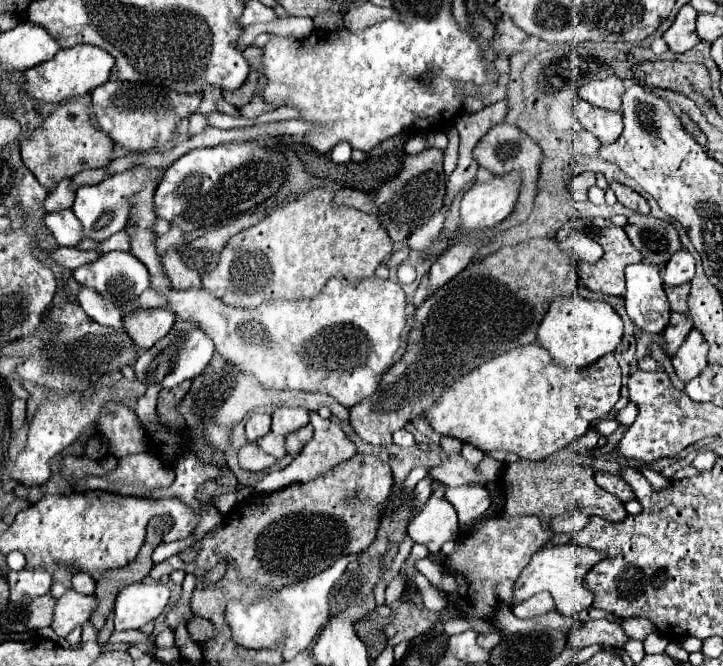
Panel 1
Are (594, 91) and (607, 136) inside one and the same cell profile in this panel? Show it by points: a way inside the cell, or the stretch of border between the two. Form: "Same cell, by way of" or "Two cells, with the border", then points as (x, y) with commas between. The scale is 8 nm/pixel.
Two cells, with the border (578, 97), (581, 97), (585, 102), (589, 102), (589, 104), (594, 104), (605, 110), (620, 111)

